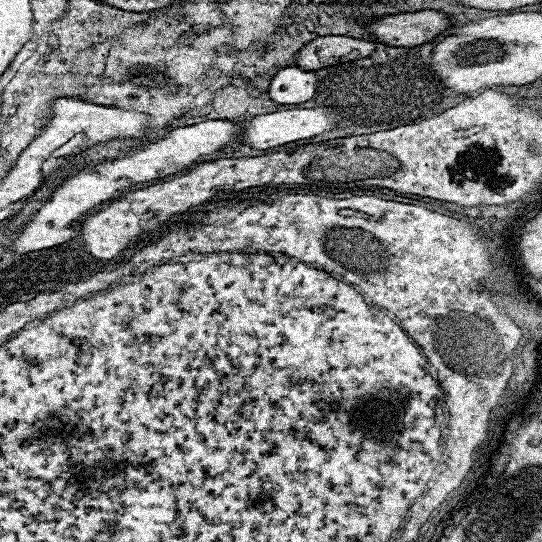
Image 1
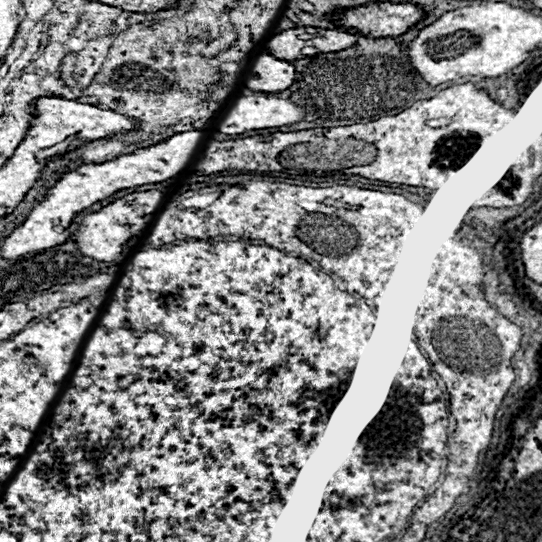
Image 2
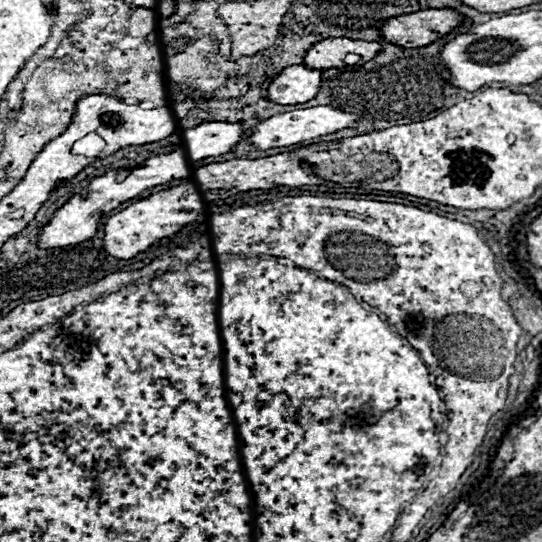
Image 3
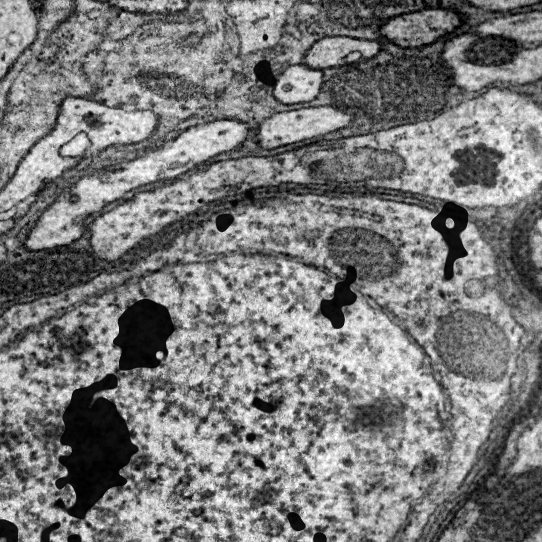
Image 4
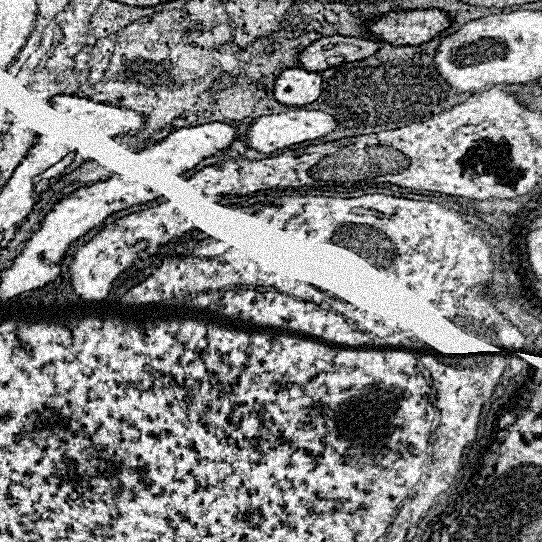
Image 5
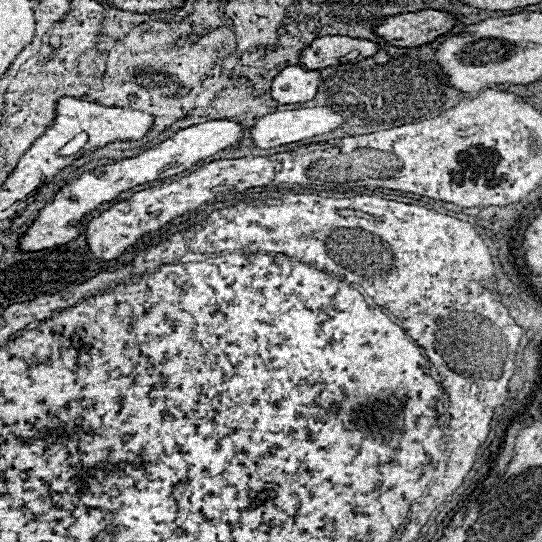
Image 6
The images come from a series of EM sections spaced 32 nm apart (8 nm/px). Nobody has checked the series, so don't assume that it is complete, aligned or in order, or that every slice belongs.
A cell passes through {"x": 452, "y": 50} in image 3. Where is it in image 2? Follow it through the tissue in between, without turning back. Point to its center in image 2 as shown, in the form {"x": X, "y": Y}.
{"x": 490, "y": 40}

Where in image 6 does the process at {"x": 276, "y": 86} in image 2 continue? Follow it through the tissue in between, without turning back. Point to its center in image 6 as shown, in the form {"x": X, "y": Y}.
{"x": 294, "y": 86}

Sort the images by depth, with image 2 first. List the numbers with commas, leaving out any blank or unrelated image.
2, 5, 1, 6, 4, 3

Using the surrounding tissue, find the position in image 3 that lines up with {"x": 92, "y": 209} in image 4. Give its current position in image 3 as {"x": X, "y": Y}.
{"x": 104, "y": 207}

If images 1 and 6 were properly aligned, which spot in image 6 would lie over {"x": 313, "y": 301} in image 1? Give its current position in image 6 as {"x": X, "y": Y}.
{"x": 313, "y": 301}

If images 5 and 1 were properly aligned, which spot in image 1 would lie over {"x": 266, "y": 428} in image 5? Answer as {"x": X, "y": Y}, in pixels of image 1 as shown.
{"x": 277, "y": 421}

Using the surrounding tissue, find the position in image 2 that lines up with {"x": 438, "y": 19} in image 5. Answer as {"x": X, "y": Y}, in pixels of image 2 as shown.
{"x": 417, "y": 11}

